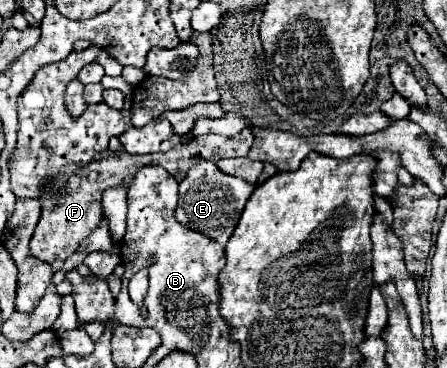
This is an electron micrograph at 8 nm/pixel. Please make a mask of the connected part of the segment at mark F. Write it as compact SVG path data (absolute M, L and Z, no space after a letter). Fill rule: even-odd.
M105 150L105 152L109 152L109 156L107 158L103 158L103 160L93 160L93 162L89 162L87 166L83 166L83 168L79 168L79 166L75 166L75 164L71 164L71 166L65 166L61 172L57 172L57 174L53 174L47 182L45 182L45 186L41 186L41 196L39 196L39 202L41 202L41 220L39 220L39 224L37 224L37 228L35 228L35 234L33 234L33 238L31 238L31 252L33 252L33 256L35 258L39 258L39 260L43 260L43 262L49 262L51 266L53 266L53 272L57 272L57 270L61 270L61 264L77 250L77 246L99 226L99 222L101 222L101 218L103 218L103 206L101 206L101 196L103 196L103 192L107 190L107 188L111 188L111 186L129 186L129 180L133 180L133 172L137 172L139 170L139 166L141 166L141 156L137 158L131 158L125 150L123 152L111 152L111 150Z

